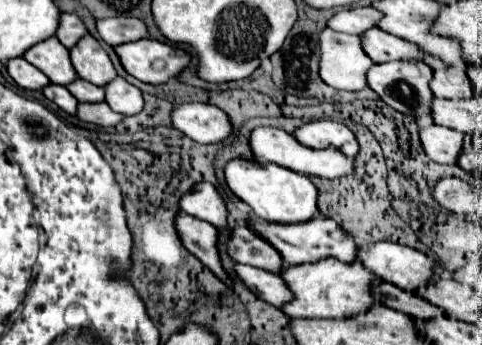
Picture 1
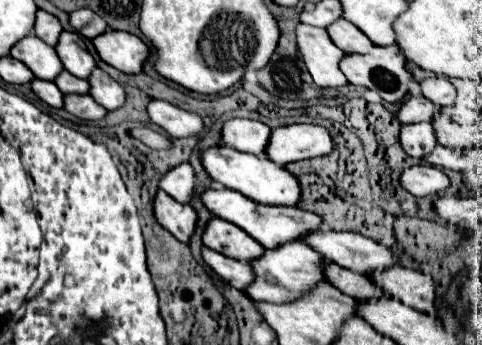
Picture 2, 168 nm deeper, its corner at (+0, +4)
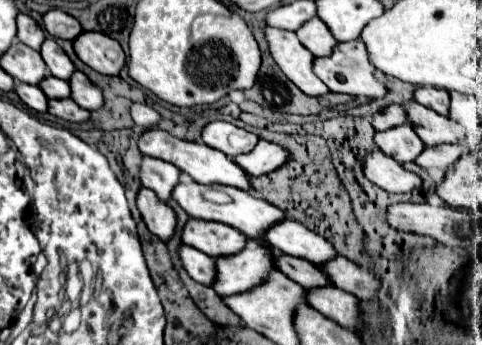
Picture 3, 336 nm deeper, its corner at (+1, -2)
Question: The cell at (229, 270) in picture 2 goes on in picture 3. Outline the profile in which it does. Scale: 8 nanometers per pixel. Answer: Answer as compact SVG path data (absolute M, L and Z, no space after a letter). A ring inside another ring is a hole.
M186 244L180 246L180 258L186 268L186 272L200 284L214 282L214 258L206 256L204 252L198 252L196 248L190 248Z

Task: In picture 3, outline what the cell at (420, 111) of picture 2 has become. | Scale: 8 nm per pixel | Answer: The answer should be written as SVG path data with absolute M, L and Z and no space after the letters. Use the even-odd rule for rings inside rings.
M392 104L392 106L382 108L382 110L374 116L374 120L372 120L372 124L374 124L376 130L390 130L390 128L402 126L402 124L406 124L406 122L408 122L406 110L404 110L402 106L398 106L398 104Z

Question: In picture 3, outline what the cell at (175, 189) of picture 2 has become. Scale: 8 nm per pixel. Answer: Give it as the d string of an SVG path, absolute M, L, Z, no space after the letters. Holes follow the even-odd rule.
M144 156L140 164L140 172L142 172L140 174L142 186L154 190L162 202L168 202L172 198L172 190L180 182L180 174L182 174L174 164L150 156Z

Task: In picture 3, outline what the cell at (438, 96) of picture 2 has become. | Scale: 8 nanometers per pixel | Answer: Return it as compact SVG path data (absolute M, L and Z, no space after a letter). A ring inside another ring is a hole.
M422 86L416 88L414 92L414 100L442 116L448 116L448 108L450 108L450 96L446 90L442 88L432 88L432 86Z

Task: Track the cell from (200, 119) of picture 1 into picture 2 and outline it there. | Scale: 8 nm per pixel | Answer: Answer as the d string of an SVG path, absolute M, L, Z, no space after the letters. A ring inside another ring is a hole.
M151 100L147 104L149 120L161 128L165 128L173 138L197 136L203 132L203 120L195 112L181 110L163 100Z

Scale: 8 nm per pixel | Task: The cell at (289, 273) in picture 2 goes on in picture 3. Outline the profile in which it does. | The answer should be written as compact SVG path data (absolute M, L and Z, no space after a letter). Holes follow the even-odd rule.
M250 240L246 250L240 254L218 258L216 270L218 276L212 288L220 296L230 296L242 294L244 290L254 290L254 286L260 286L270 272L278 270L278 266L274 266L272 246L262 246Z

